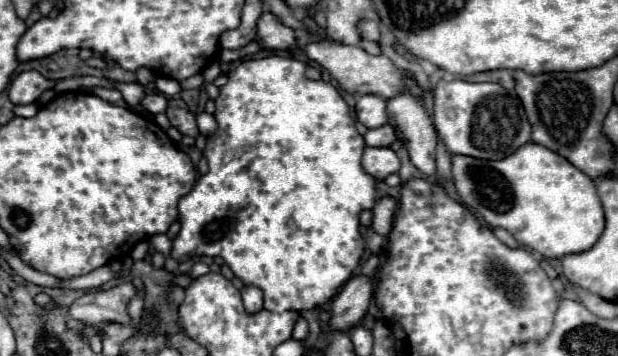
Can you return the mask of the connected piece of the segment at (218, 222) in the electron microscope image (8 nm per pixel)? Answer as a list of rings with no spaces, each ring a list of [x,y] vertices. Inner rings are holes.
[[[273,55],[265,59],[243,61],[235,71],[231,71],[229,81],[221,87],[221,93],[215,105],[217,105],[215,119],[219,123],[219,131],[207,139],[207,147],[205,147],[205,159],[209,163],[209,173],[203,175],[193,187],[193,191],[179,201],[181,231],[173,241],[171,257],[183,263],[191,259],[193,255],[217,253],[217,257],[229,263],[231,271],[245,285],[257,285],[265,293],[265,309],[273,313],[305,311],[305,309],[315,309],[323,303],[329,303],[339,293],[339,289],[345,285],[345,281],[351,277],[355,267],[359,265],[359,259],[365,247],[361,233],[359,233],[359,213],[363,209],[371,209],[375,203],[375,179],[371,179],[371,175],[367,175],[361,167],[361,153],[363,153],[365,143],[363,143],[363,137],[355,129],[355,121],[349,115],[347,103],[343,101],[343,97],[331,83],[307,79],[303,61]]]

